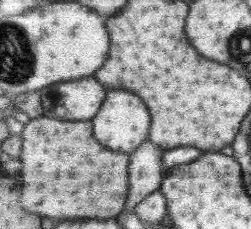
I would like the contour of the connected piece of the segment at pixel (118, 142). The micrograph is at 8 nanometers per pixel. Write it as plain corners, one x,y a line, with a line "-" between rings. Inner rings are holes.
108,90
106,100
98,111
98,116
92,118
94,124
94,138
110,150
131,153
146,140
150,128
150,112
146,104
128,90

